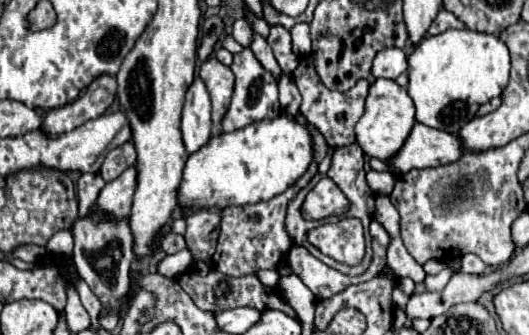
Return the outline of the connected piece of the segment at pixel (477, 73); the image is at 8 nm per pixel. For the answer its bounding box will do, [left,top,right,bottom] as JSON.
[407,29,509,133]

